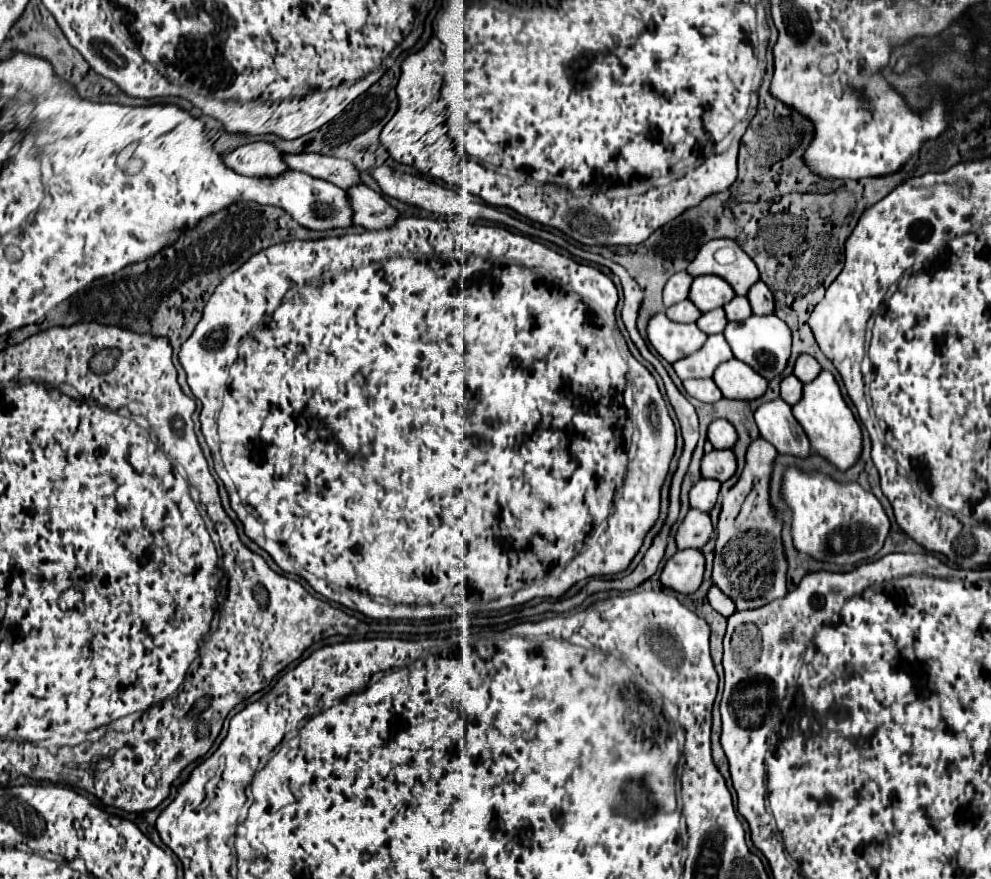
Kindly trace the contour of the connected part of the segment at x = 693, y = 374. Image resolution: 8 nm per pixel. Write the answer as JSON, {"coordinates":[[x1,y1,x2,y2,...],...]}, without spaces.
{"coordinates":[[722,334,708,336,706,344,690,354,690,358,680,358,674,362,674,370,680,380,686,378,710,378,720,362,726,362,732,358,732,350]]}

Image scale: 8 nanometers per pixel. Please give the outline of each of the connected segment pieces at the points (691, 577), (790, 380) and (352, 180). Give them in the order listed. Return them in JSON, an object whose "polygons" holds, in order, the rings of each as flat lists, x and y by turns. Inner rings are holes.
{"polygons":[[[678,550,662,568,660,582,680,594,692,594,702,584,704,556,700,550]],[[794,374,784,376,782,382,780,382,780,396,788,404,796,404,802,398,802,382]],[[304,152,304,154,282,154,282,160,288,164,290,170,298,170,308,176,328,180,340,188,350,188,358,184,356,168,342,158]]]}

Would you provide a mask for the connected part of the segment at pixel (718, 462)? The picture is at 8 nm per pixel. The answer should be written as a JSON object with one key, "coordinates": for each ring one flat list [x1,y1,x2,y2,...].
{"coordinates":[[712,450,702,456,700,464,704,478,714,478,718,482,726,482,736,472,736,458,732,450]]}

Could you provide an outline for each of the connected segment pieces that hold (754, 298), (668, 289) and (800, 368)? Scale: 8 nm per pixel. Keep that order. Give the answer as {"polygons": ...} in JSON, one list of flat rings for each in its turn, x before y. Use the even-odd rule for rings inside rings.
{"polygons":[[[758,280,750,290,748,290,748,300,752,306,754,314,772,314,774,312,774,298,770,288]],[[676,272,664,286,664,306,668,308,680,300,686,300,690,284,692,284,692,276,688,272]],[[802,354,802,356,798,356,796,358,796,364,794,364,794,374,802,380,802,382,808,382,810,378,814,380,814,376,818,376,818,372,820,372,820,364,814,360,814,358,810,358,810,354]]]}

